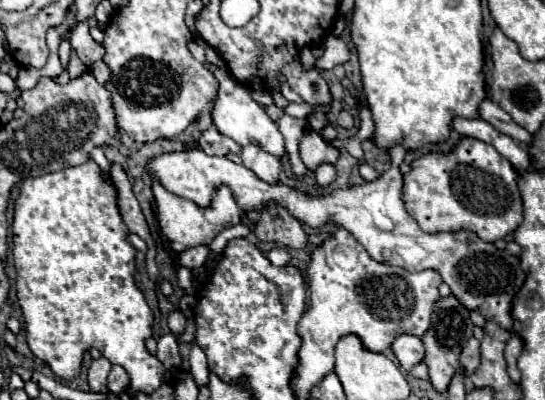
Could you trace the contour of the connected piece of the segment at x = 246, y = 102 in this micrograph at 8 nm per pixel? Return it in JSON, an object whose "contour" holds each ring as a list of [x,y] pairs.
{"contour":[[[196,41],[190,42],[189,49],[194,58],[214,74],[219,84],[218,96],[216,96],[216,100],[214,100],[214,112],[212,112],[214,126],[216,126],[224,136],[230,136],[232,140],[236,140],[240,146],[258,144],[262,150],[270,152],[272,156],[282,158],[282,156],[286,154],[284,138],[282,138],[278,126],[276,126],[276,124],[272,122],[272,118],[266,114],[264,106],[260,106],[260,104],[250,96],[250,92],[248,92],[242,84],[238,84],[226,70],[220,70],[220,68],[216,68],[213,64],[208,63],[204,49]]]}

